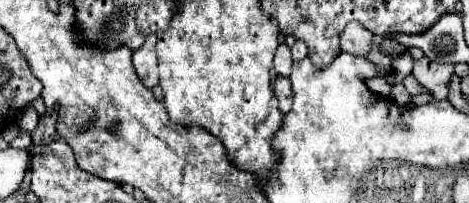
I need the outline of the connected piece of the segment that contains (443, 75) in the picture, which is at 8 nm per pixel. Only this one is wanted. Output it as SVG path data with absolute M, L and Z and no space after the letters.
M427 57L415 61L413 77L431 93L436 100L447 99L449 81L453 77L453 65L431 63Z

